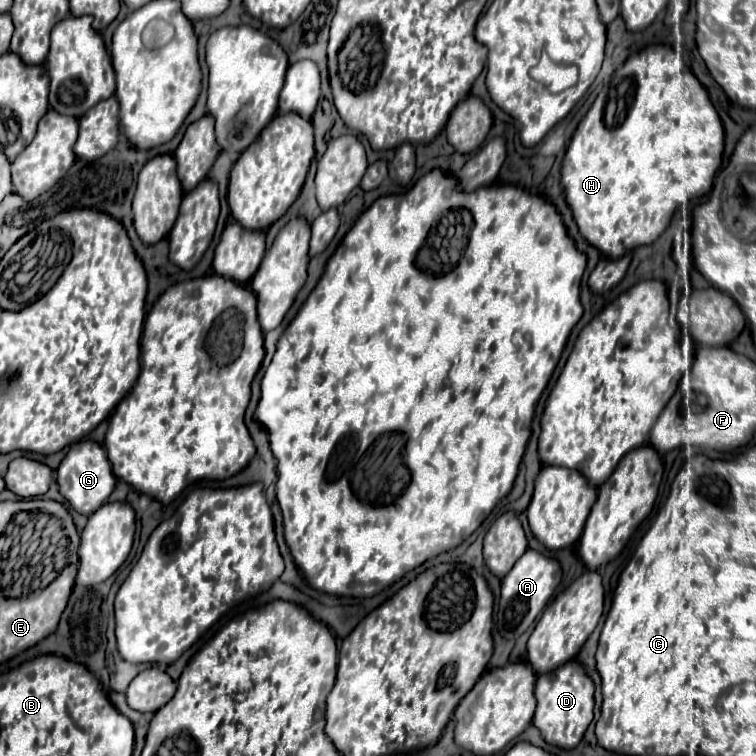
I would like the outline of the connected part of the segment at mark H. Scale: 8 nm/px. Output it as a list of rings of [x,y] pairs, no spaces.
[[[654,46],[654,48],[642,50],[636,56],[630,56],[626,60],[626,64],[616,70],[612,82],[602,88],[602,92],[594,100],[592,108],[586,112],[586,116],[578,124],[578,128],[576,128],[576,132],[574,132],[570,144],[568,144],[564,162],[562,162],[562,186],[564,186],[566,202],[572,208],[572,214],[574,214],[574,220],[578,224],[580,234],[592,246],[596,246],[608,260],[618,260],[618,258],[626,256],[628,252],[632,252],[638,246],[648,246],[648,244],[656,242],[660,238],[660,234],[670,226],[678,206],[682,206],[684,202],[690,202],[690,200],[700,198],[700,196],[710,192],[712,182],[714,182],[714,174],[716,174],[716,170],[720,168],[720,162],[722,162],[722,152],[724,152],[724,128],[722,128],[722,122],[720,122],[720,118],[718,118],[718,114],[716,114],[706,90],[696,80],[696,76],[692,74],[690,66],[686,64],[684,54],[674,54],[674,50],[668,48],[668,46]]]

